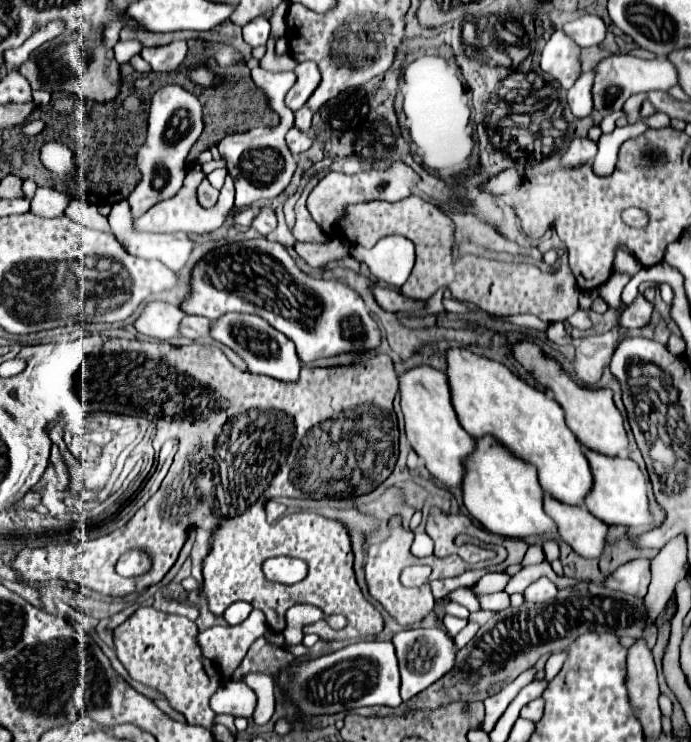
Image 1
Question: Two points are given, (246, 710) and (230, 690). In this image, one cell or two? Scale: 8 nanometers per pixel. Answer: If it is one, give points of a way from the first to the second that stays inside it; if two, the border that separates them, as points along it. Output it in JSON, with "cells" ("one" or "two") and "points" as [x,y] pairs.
{"cells":"one","points":[[241,700]]}

